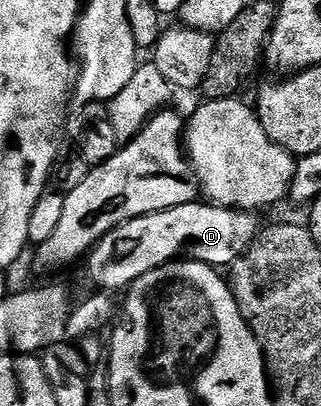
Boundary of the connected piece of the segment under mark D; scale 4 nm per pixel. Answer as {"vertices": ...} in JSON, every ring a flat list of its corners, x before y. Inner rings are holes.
{"vertices":[[198,200,191,204,176,206,163,212,155,212,147,216,139,216,135,220,125,222,116,226,111,232,103,235,96,246,89,251,87,263,89,262,89,274,93,277,94,287,105,292,113,290,124,291,133,285,133,281,155,268,165,265,166,262,178,260,192,260,195,262,206,262,214,268,228,268,232,266,236,258,241,257,253,239,259,233,257,226,258,215,248,210,235,210,228,206,215,206,205,200]]}

